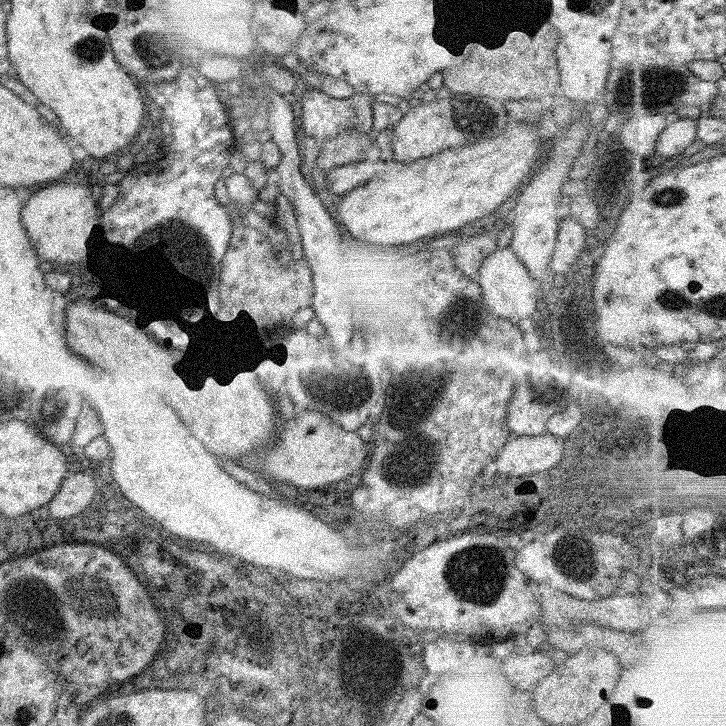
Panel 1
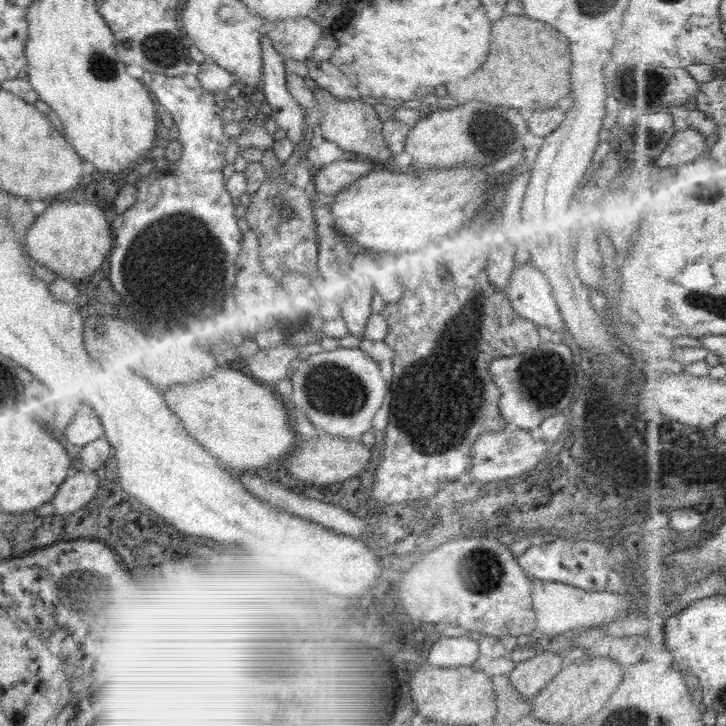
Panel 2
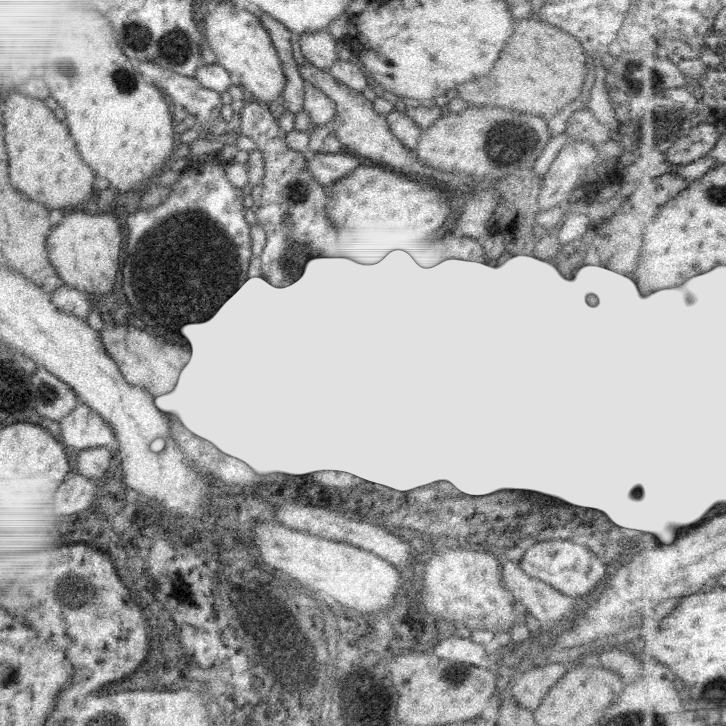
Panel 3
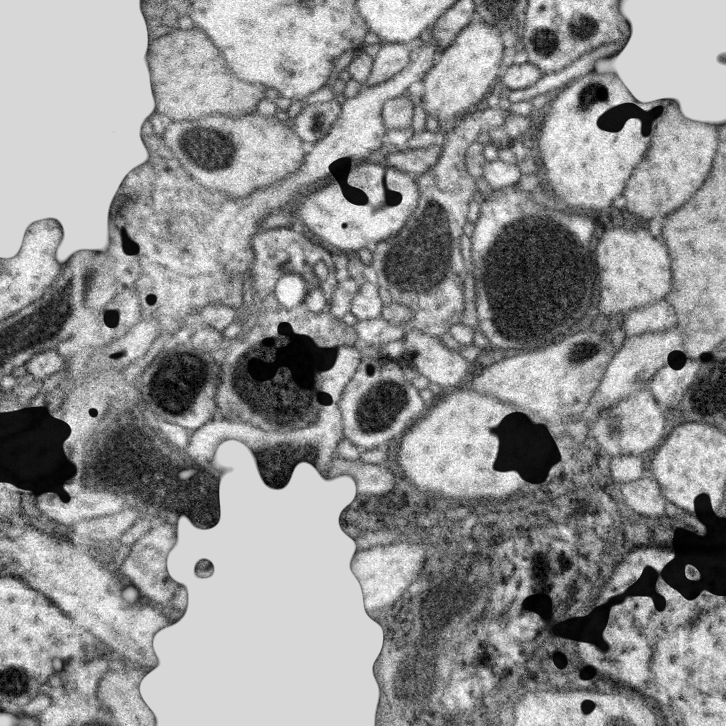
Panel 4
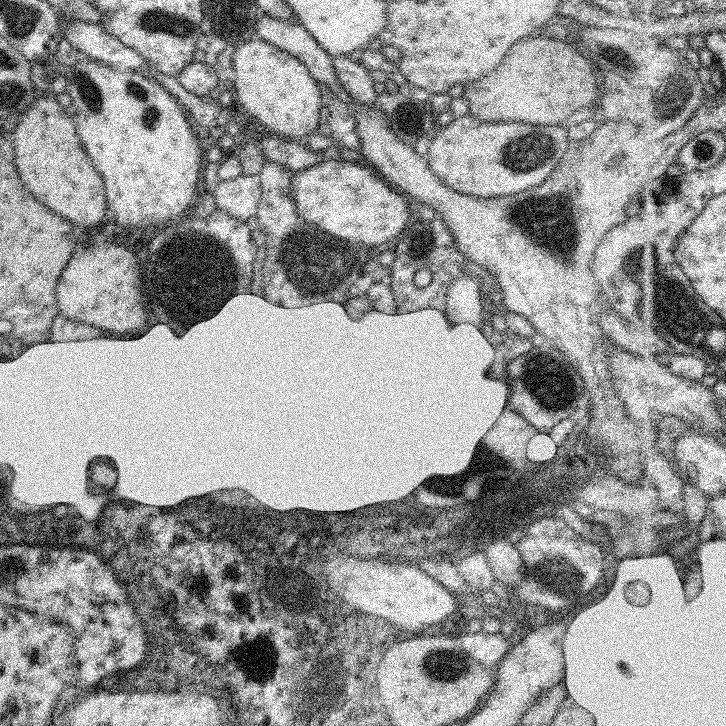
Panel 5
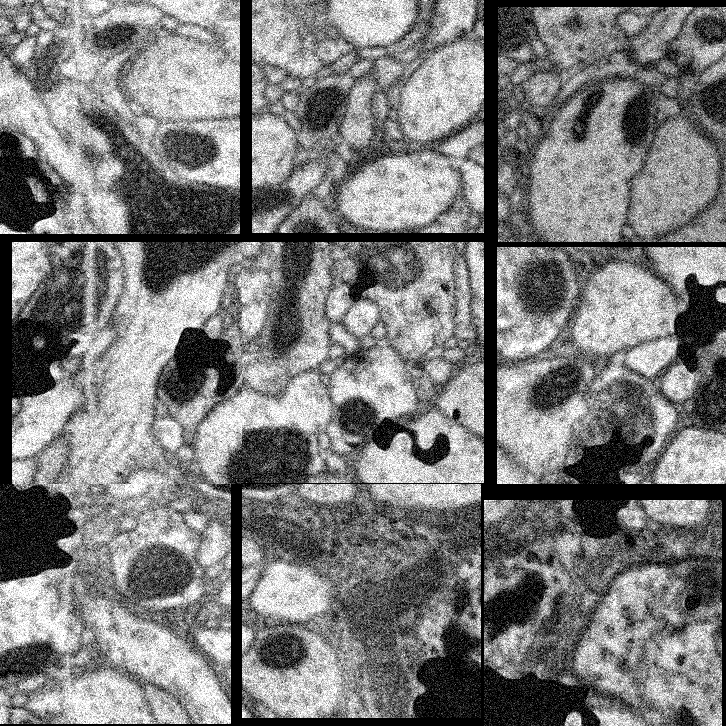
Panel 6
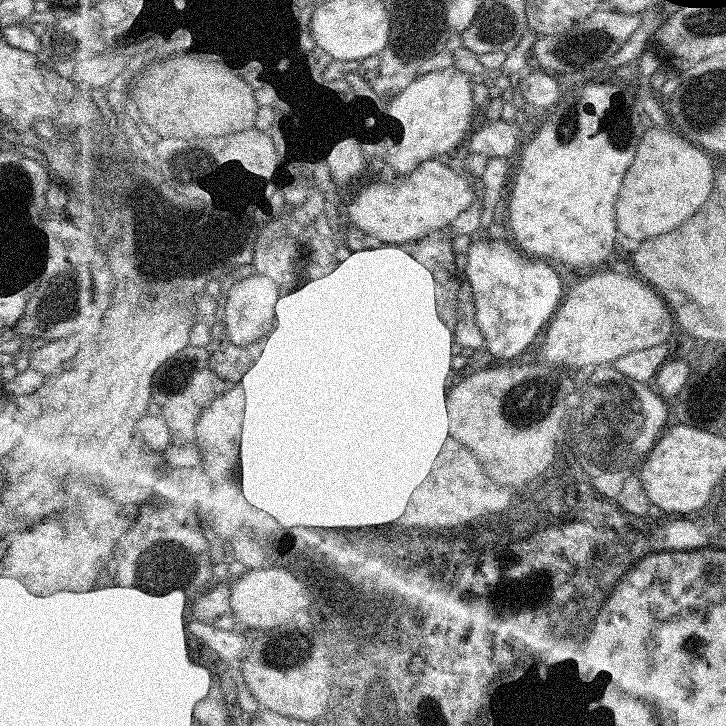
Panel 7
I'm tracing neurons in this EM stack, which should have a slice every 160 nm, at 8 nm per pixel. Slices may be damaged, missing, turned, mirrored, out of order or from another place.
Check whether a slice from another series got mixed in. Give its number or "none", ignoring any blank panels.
none

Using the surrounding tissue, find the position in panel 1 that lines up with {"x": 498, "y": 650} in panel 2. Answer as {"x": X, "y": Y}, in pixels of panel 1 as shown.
{"x": 501, "y": 652}

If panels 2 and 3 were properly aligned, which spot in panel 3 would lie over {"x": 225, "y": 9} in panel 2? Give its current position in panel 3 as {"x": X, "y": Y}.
{"x": 231, "y": 7}

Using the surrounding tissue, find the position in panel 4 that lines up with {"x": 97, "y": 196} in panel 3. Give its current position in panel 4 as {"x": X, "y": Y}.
{"x": 628, "y": 196}

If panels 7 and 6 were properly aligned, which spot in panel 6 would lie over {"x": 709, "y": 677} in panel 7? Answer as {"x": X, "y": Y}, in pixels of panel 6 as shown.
{"x": 697, "y": 689}

